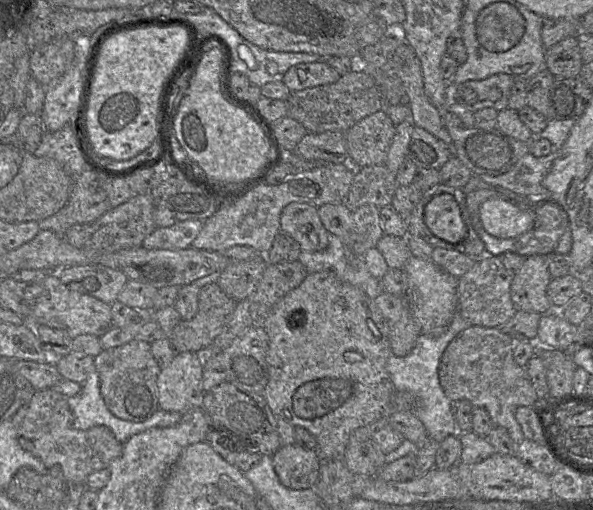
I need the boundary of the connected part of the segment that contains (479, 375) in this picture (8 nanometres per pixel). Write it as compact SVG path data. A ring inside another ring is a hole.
M470 326L446 347L440 359L438 376L445 395L452 402L466 399L474 408L484 408L493 426L507 429L514 443L520 445L525 438L515 411L521 406L533 407L538 398L525 367L517 365L513 359L514 344L515 337L500 328Z

